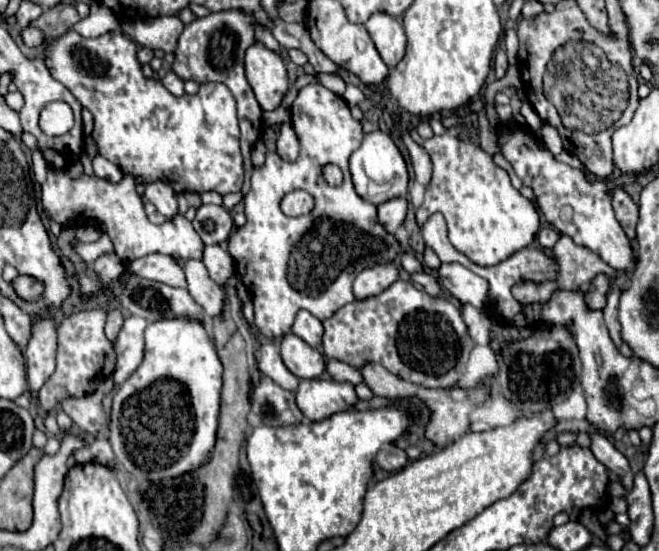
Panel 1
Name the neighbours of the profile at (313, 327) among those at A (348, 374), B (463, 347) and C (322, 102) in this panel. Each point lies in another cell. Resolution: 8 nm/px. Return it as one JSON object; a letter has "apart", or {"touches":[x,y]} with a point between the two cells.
{"A":"apart","B":{"touches":[322,334]},"C":{"touches":[309,313]}}

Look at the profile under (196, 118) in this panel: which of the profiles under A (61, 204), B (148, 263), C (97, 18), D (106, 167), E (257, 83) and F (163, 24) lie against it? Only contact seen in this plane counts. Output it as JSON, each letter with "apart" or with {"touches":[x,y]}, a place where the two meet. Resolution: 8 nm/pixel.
{"A":{"touches":[129,173]},"B":"apart","C":{"touches":[94,37]},"D":{"touches":[111,162]},"E":"apart","F":{"touches":[130,37]}}

